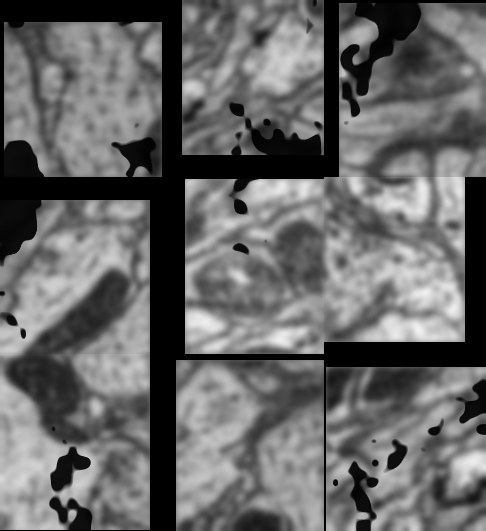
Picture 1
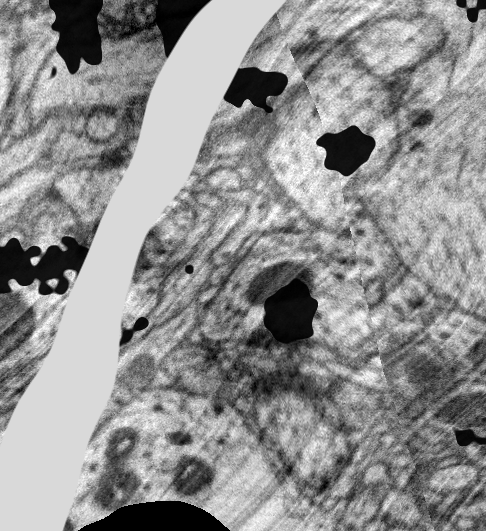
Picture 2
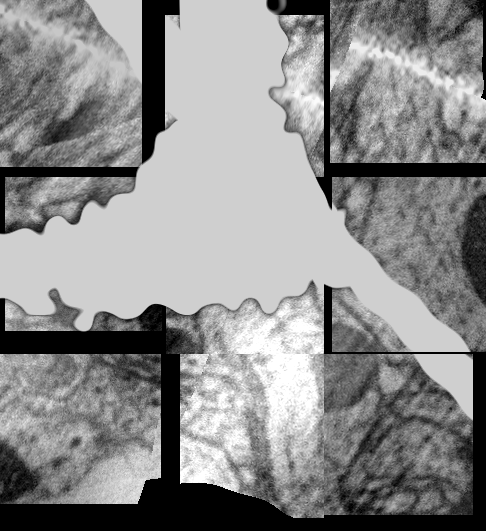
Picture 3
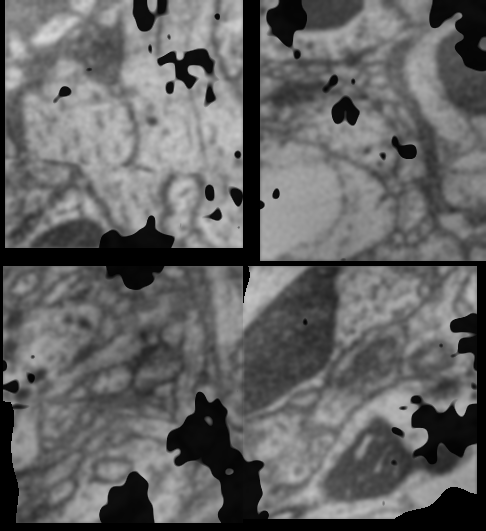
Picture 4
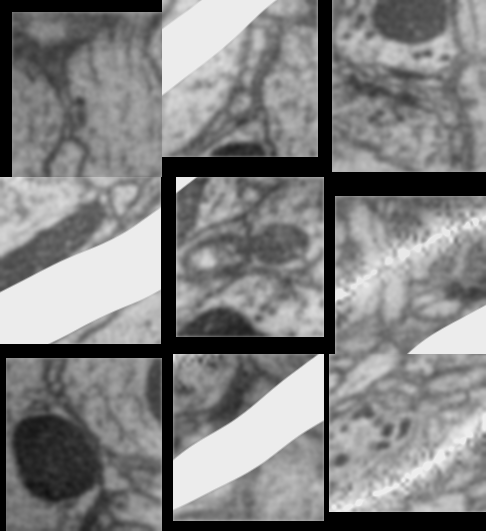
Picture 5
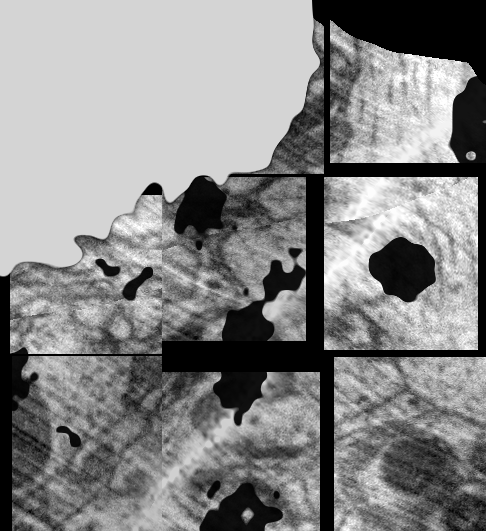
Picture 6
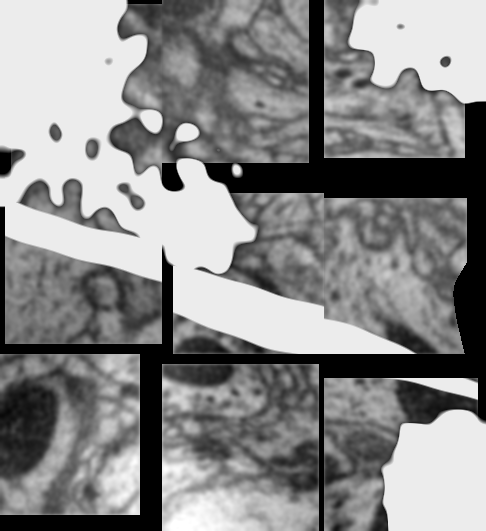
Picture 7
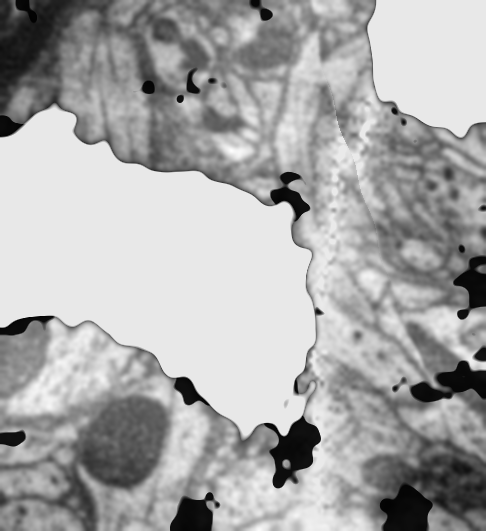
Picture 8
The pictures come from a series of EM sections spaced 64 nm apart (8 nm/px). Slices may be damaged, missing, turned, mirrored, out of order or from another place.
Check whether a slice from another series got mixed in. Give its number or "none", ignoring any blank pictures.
none

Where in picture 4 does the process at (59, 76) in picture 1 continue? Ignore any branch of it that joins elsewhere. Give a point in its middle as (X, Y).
(187, 193)

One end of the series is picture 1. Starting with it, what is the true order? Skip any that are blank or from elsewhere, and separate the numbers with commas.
1, 3, 5, 8, 4, 7, 6, 2

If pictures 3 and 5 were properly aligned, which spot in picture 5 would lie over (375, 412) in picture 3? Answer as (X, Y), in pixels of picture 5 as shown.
(99, 506)

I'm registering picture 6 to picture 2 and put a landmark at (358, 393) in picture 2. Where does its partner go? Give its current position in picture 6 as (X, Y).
(311, 487)

